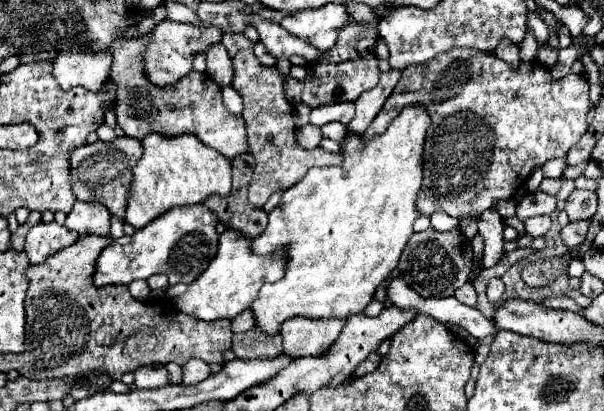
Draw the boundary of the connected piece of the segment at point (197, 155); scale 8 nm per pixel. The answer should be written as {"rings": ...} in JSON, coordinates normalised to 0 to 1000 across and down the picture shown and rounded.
{"rings":[[[260,321],[243,326],[233,341],[237,380],[220,409],[220,443],[210,467],[207,540],[224,555],[243,550],[273,511],[290,501],[329,496],[346,472],[379,472],[382,457],[382,399],[359,365],[333,350],[320,326],[267,331]]]}

